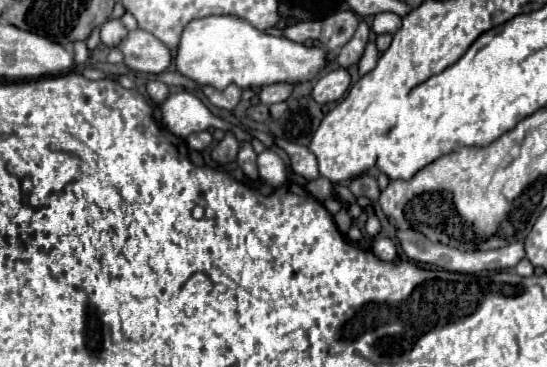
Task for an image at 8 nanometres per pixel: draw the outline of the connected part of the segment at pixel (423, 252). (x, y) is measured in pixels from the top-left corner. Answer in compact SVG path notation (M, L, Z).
M396 230L396 238L398 238L398 246L402 250L402 254L414 262L414 264L430 264L442 270L450 270L450 272L466 272L466 274L476 274L480 270L508 270L514 268L522 258L524 258L524 246L522 242L514 242L510 246L504 246L502 250L476 250L476 252L462 252L462 250L454 250L450 246L442 246L442 242L430 242L424 234L418 234L416 230Z

